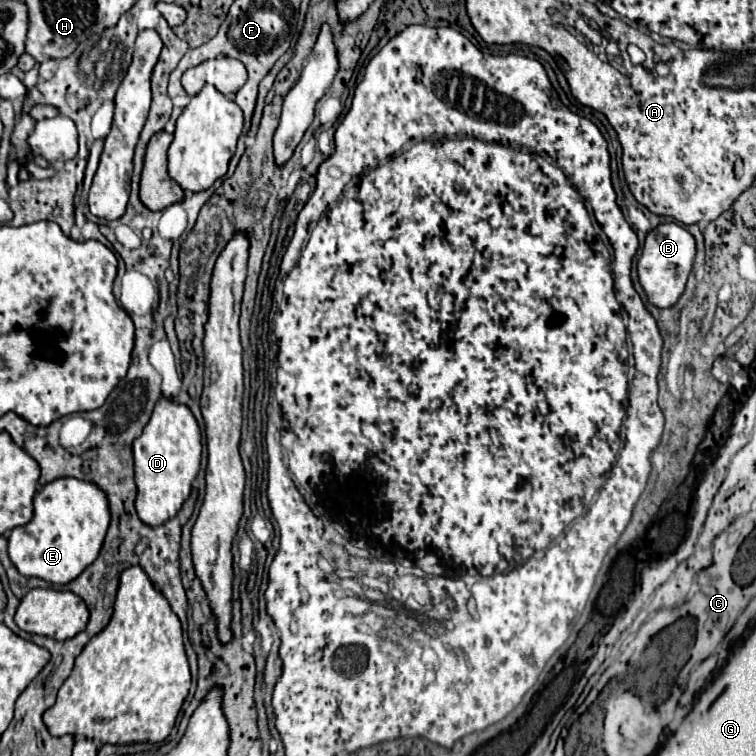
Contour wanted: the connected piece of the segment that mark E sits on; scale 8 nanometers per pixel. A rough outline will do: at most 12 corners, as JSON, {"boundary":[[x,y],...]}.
{"boundary":[[56,479],[12,529],[20,575],[66,585],[98,557],[108,499]]}

